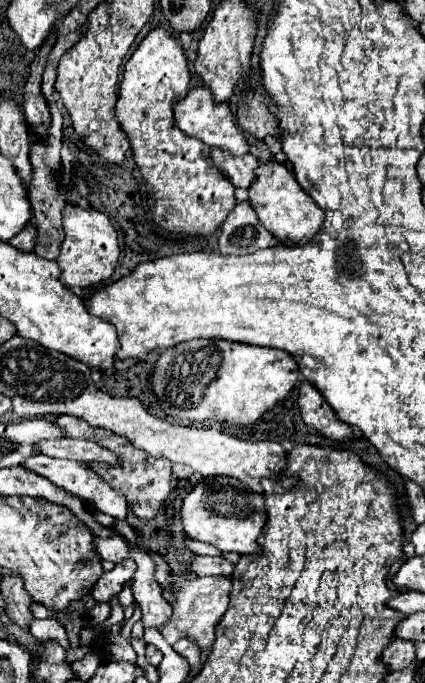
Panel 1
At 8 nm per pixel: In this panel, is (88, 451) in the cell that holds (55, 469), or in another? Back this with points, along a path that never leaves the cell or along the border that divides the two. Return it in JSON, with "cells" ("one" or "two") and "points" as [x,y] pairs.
{"cells":"two","points":[[41,453],[45,454],[46,456],[50,456],[50,458],[73,460],[79,463],[86,463],[87,465],[90,465]]}

